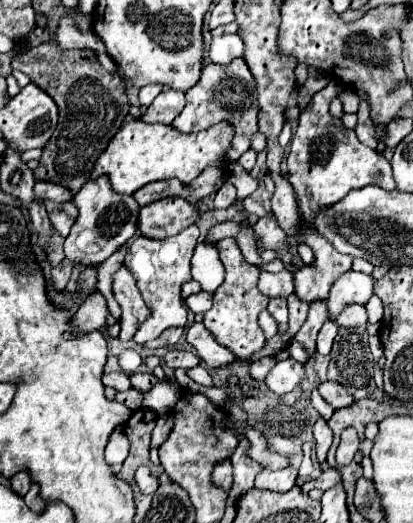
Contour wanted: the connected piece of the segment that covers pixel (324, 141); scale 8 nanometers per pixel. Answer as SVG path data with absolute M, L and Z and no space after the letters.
M333 77L328 85L312 98L312 104L300 114L300 126L294 134L292 150L288 154L288 182L294 186L296 200L298 200L298 210L300 210L300 220L302 220L304 228L314 228L314 218L318 216L318 212L336 204L338 200L342 200L350 190L358 190L358 188L364 188L368 184L376 184L384 190L394 190L396 188L396 182L392 178L392 166L384 158L384 154L378 154L376 150L364 146L356 138L354 130L346 130L340 120L330 116L328 106L343 89L343 82L339 78Z

